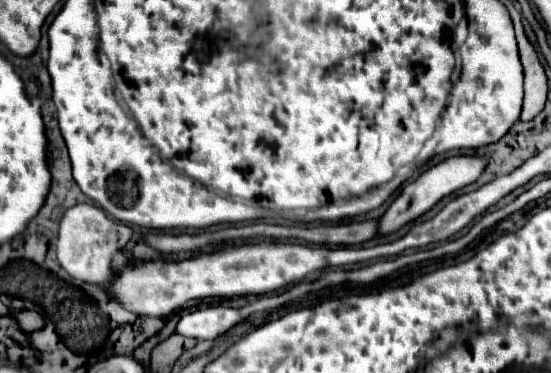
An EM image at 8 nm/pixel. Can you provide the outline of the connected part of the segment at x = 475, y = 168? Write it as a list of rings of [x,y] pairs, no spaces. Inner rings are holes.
[[[458,155],[458,157],[448,157],[444,161],[440,161],[438,165],[430,167],[428,171],[424,171],[414,183],[406,185],[402,189],[402,193],[398,195],[398,199],[388,207],[388,211],[382,215],[380,219],[380,235],[388,235],[398,231],[402,225],[414,221],[416,217],[420,217],[422,213],[426,213],[428,209],[432,209],[442,197],[454,193],[460,187],[466,187],[470,183],[474,183],[480,173],[486,167],[486,159],[484,157],[468,157],[468,155]]]

